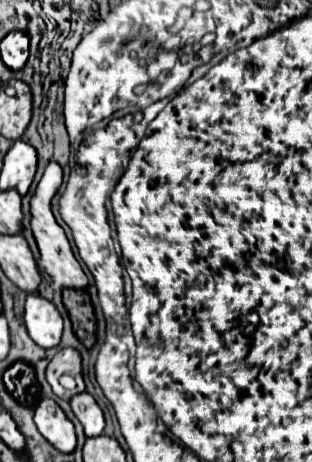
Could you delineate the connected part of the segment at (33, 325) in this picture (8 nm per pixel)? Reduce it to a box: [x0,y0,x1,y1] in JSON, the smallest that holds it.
[24,294,62,348]

